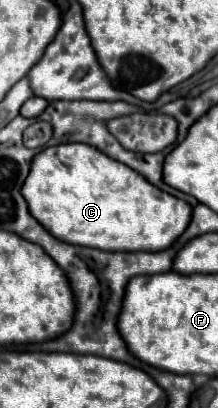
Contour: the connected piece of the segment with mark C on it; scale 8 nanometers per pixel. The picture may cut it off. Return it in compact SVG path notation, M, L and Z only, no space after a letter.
M86 143L46 147L32 161L24 197L32 215L58 239L106 251L162 251L190 225L192 207L148 183L128 165Z

